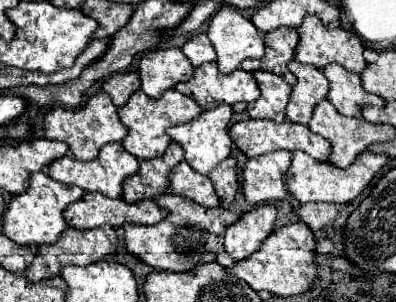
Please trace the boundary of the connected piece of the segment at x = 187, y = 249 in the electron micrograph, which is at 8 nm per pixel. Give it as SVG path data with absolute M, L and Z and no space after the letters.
M162 194L156 198L156 204L168 212L166 218L154 226L124 224L124 242L126 252L152 268L168 272L188 272L200 264L212 262L212 258L224 250L224 230L234 224L234 220L238 220L238 216L226 208L202 208L200 204L194 204L192 200L176 194Z

